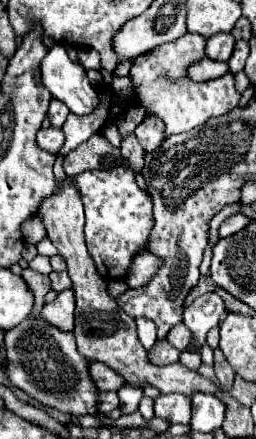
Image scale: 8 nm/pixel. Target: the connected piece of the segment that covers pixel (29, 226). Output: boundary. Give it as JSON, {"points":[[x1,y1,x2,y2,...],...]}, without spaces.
{"points":[[38,216,26,218,26,220,22,222,20,230,22,230,24,240,26,240,28,244,32,244,32,246,36,246,42,238,46,238,46,230,44,230,44,226,40,224,40,218,38,218]]}

